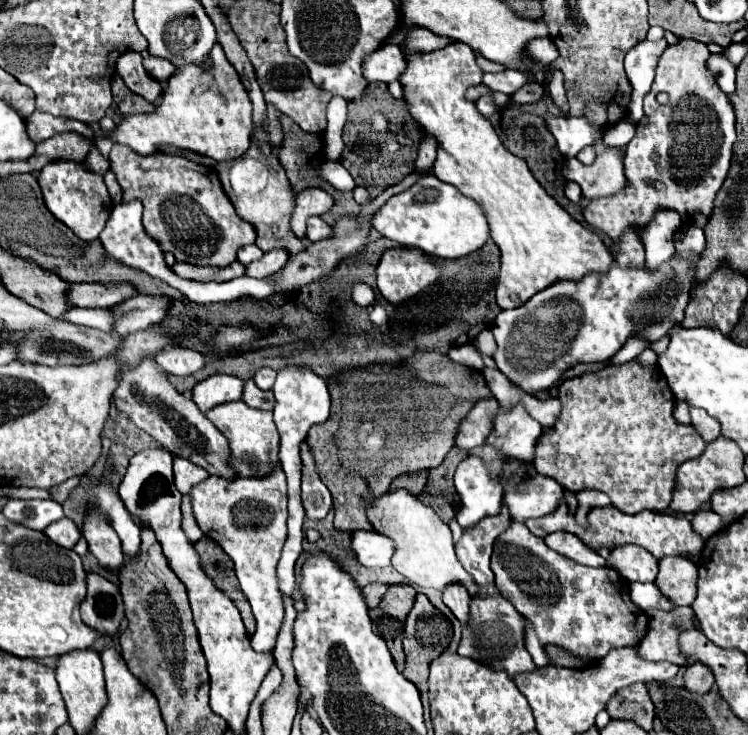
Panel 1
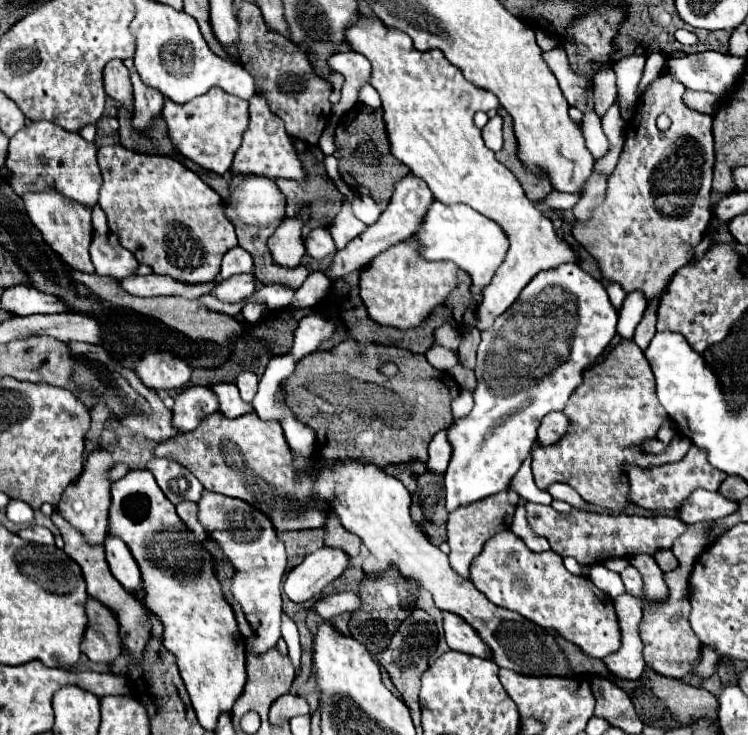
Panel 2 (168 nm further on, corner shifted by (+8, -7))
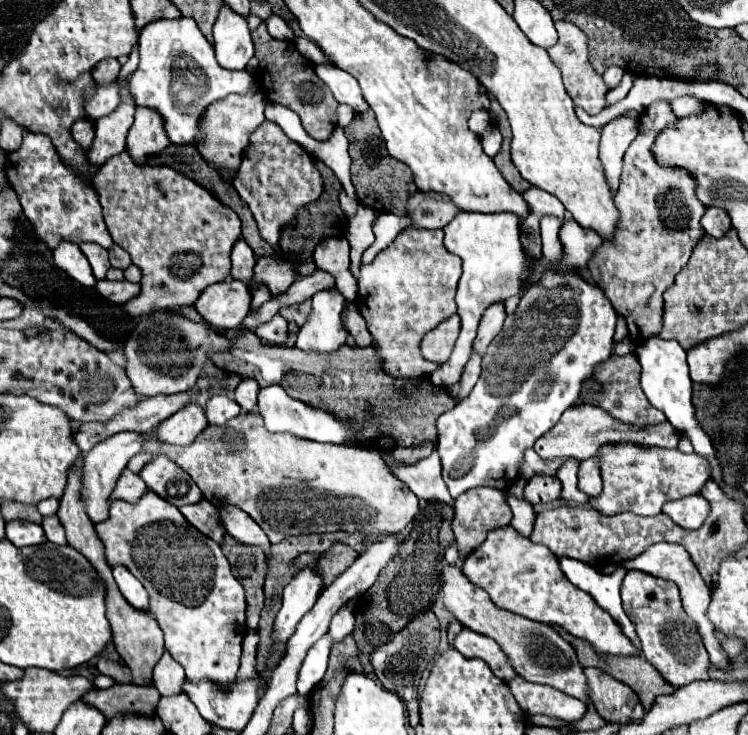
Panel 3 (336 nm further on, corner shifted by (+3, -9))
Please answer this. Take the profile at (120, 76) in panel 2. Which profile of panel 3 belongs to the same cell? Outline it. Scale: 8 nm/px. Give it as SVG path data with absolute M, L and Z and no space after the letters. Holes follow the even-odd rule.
M105 59L103 63L99 63L93 71L95 75L95 81L101 83L101 85L111 85L117 81L117 75L119 75L119 69L121 69L121 63L117 59Z

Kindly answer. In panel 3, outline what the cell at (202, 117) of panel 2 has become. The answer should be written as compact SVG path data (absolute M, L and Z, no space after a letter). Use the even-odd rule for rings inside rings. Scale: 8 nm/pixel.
M261 93L255 95L227 95L225 99L213 101L201 121L199 121L199 131L203 133L203 139L199 141L199 155L211 163L219 173L229 173L237 171L243 159L243 151L249 147L249 137L251 133L265 121L263 117L265 109L265 99Z

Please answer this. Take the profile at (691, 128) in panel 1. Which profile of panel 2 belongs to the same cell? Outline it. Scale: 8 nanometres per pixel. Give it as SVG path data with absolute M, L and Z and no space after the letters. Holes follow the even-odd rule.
M660 75L646 93L638 99L634 117L626 123L626 141L618 159L616 169L608 177L608 191L604 203L594 209L592 219L586 223L574 223L574 239L596 259L602 283L618 283L622 289L640 291L648 305L664 291L672 275L684 267L694 247L702 241L702 233L712 217L710 213L710 191L714 173L714 137L712 137L712 117L696 113L682 103L682 93L686 87L676 83L670 75ZM666 113L672 125L666 131L656 127L656 117Z

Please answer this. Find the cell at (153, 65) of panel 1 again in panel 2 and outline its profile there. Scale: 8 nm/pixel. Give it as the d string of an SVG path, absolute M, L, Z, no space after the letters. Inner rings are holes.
M132 73L132 87L134 87L134 107L132 107L132 127L138 133L144 133L150 125L152 119L160 115L164 97L152 87L146 87L138 73Z

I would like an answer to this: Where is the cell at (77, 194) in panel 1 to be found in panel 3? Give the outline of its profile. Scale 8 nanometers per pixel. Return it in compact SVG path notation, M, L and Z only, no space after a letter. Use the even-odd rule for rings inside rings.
M61 241L59 247L55 247L53 251L53 259L57 263L57 267L61 267L69 277L73 277L75 281L79 281L85 287L93 287L97 283L91 265L87 261L87 257L83 255L83 251L79 249L79 245L71 243L71 241Z

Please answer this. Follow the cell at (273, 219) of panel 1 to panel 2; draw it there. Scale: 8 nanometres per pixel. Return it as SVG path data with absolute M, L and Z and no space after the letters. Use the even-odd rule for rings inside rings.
M256 175L254 177L234 177L230 181L230 205L226 207L226 215L230 217L230 221L236 227L236 235L238 235L242 249L252 253L256 277L266 285L268 283L280 283L280 285L286 285L286 287L296 291L306 281L308 269L304 265L300 265L296 269L286 269L286 267L274 265L270 251L266 247L266 239L274 233L274 229L284 219L284 209L286 209L286 197L274 181L270 181L266 177L256 177ZM238 219L240 219L240 223L238 223Z

